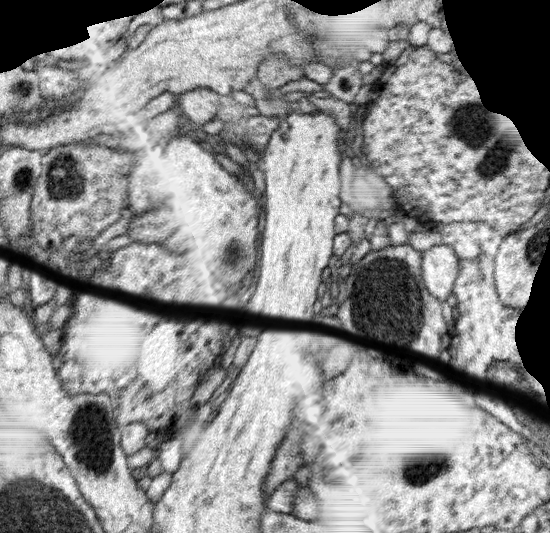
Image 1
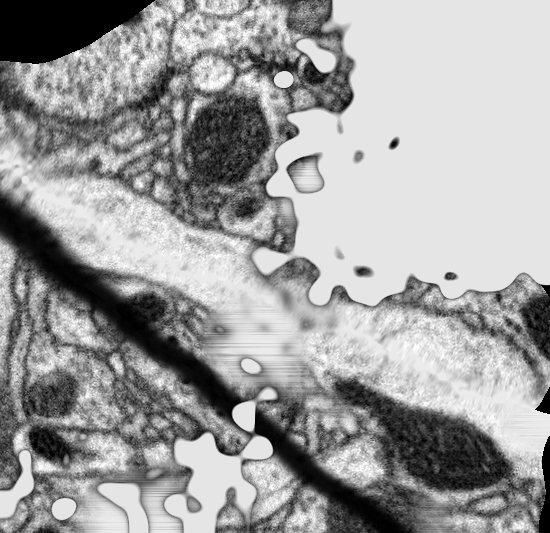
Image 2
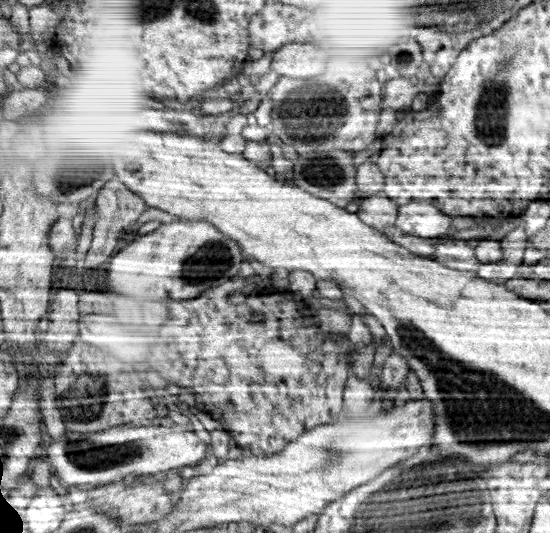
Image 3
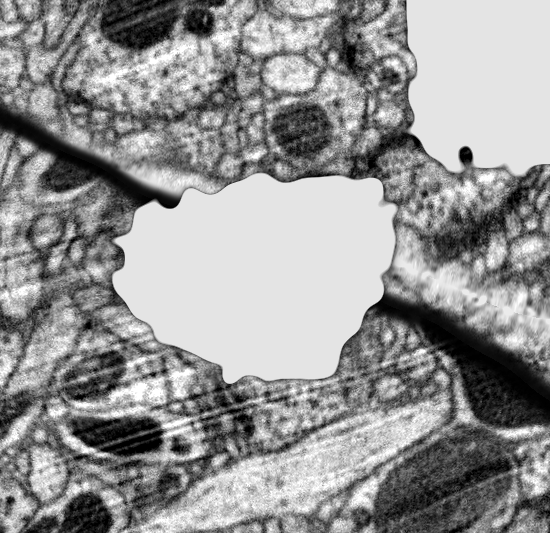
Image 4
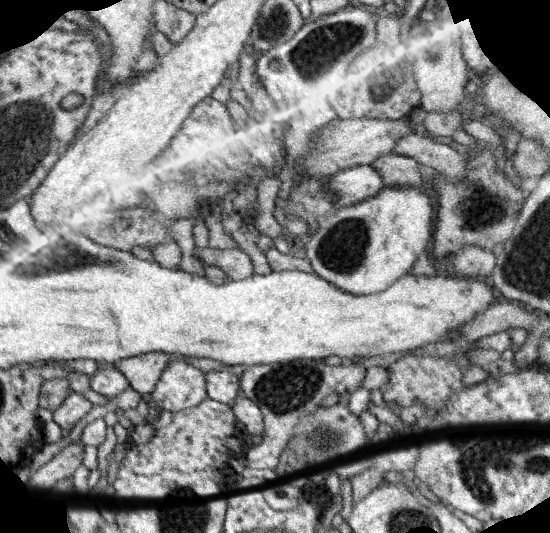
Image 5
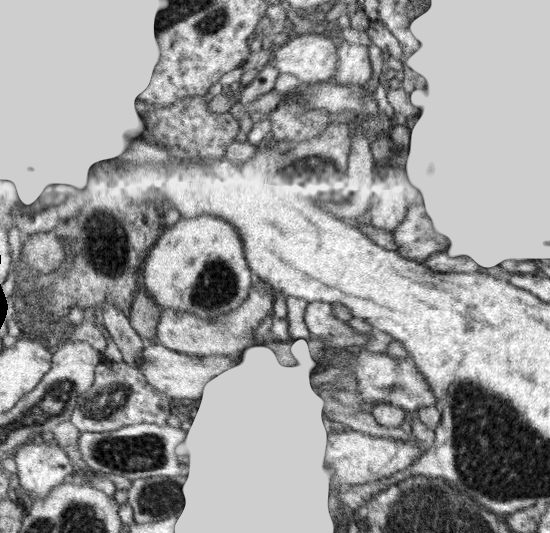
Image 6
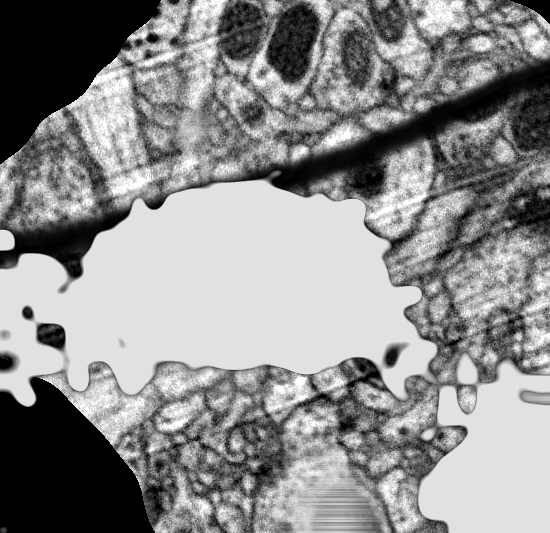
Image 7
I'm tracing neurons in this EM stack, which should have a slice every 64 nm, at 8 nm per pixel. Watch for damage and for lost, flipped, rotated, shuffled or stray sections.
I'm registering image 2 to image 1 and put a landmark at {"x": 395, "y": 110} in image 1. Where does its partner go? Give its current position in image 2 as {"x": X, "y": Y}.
{"x": 41, "y": 70}

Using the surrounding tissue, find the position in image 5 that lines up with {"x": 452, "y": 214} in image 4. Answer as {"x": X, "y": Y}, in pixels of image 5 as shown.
{"x": 149, "y": 437}

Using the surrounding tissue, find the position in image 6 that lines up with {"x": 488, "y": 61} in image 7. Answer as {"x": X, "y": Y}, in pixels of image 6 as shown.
{"x": 35, "y": 302}

